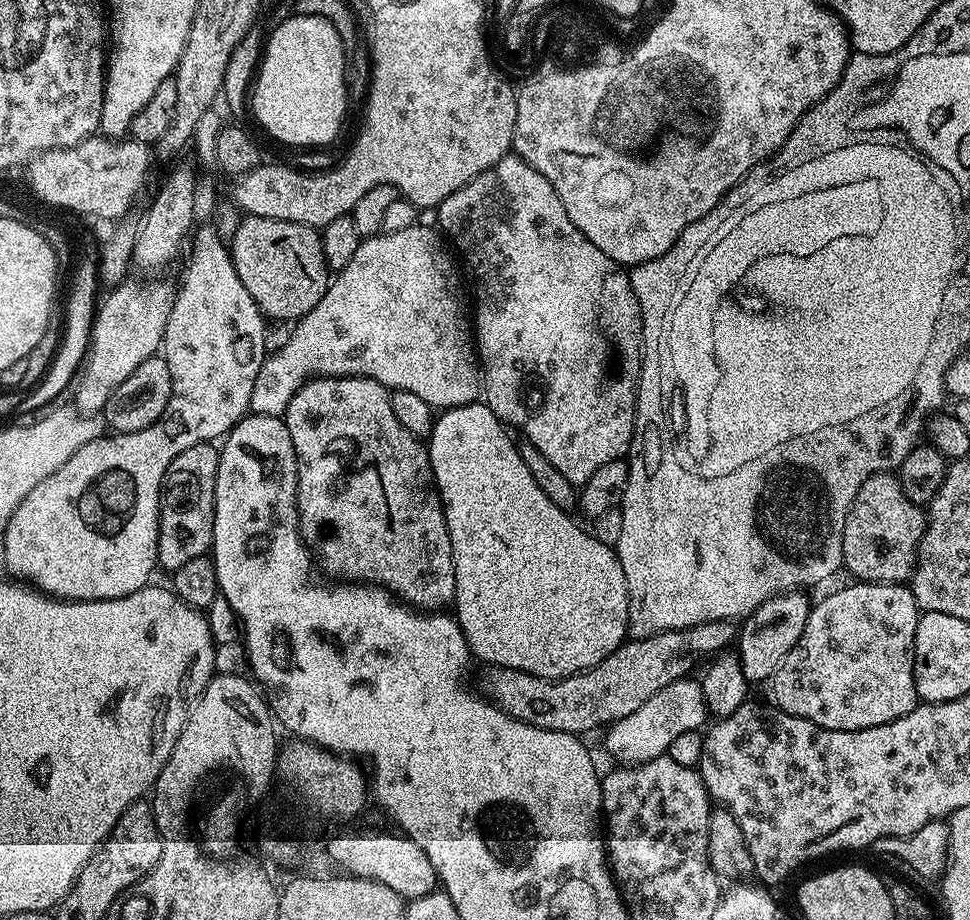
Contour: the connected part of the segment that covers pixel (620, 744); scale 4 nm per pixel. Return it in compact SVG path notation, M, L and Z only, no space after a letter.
M692 679L675 680L670 682L670 686L662 686L662 690L658 690L658 694L650 698L650 702L638 706L634 714L626 714L626 718L617 720L603 733L604 748L616 759L617 765L631 766L650 762L665 755L670 742L674 742L678 734L700 732L705 727L704 720L709 719L708 707L704 701L700 680Z

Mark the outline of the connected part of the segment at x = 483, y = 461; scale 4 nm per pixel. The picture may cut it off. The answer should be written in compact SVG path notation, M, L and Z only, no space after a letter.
M473 402L457 408L443 409L432 421L432 432L426 437L428 461L432 467L432 479L440 493L440 501L444 504L446 526L450 530L452 557L454 558L454 578L456 579L456 598L454 615L460 623L462 634L466 638L468 648L477 661L485 660L485 665L497 668L513 668L526 674L541 676L547 680L561 680L564 676L574 676L600 664L628 636L628 583L626 574L622 574L620 559L616 557L615 547L611 543L603 544L596 536L591 536L584 528L579 528L572 521L573 517L563 512L546 493L534 482L530 470L526 470L526 462L522 462L517 441L512 441L509 429L504 421L499 420L487 403Z

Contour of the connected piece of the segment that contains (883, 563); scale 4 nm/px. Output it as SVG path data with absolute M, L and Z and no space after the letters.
M879 472L862 484L852 503L842 534L843 567L866 584L903 584L911 581L916 553L928 529L925 509L906 498L899 479L892 472Z

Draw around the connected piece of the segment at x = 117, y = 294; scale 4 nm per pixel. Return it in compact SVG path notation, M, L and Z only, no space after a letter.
M156 278L153 284L131 284L125 282L115 285L108 297L99 301L92 324L92 335L89 338L87 357L78 376L80 389L76 392L75 407L85 414L103 413L110 394L146 358L157 355L164 343L166 318L176 301L176 288L166 281Z

